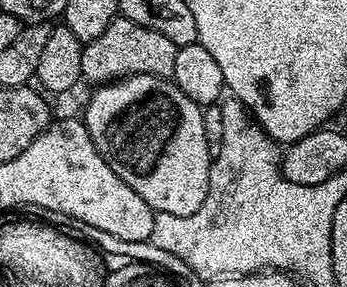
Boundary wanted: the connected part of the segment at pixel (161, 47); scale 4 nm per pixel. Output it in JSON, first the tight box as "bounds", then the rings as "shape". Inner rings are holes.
{"bounds":[81,17,179,85],"shape":[[[116,17],[109,29],[101,33],[101,37],[83,45],[81,73],[83,79],[91,82],[91,85],[113,83],[129,75],[170,77],[178,52],[179,48],[173,45],[173,41],[169,41],[169,37],[153,29],[145,29],[145,25],[137,25],[137,21]]]}

